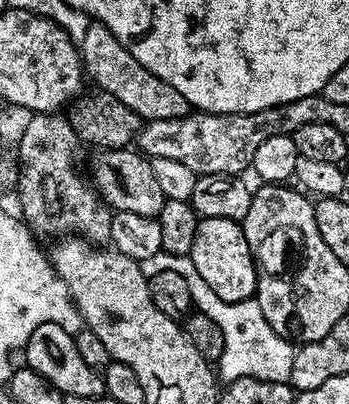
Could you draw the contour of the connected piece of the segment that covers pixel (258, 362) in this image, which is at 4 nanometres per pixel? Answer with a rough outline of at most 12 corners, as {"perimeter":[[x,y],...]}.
{"perimeter":[[189,256],[153,263],[188,282],[197,311],[224,334],[223,381],[289,381],[296,351],[257,299],[229,304]]}

